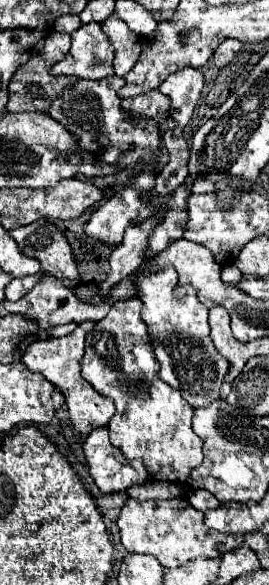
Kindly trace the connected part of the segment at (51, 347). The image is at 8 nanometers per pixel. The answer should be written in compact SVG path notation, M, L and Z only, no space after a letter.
M86 321L86 323L78 325L66 337L52 337L52 339L36 341L26 349L26 353L22 357L24 365L28 365L32 371L42 373L48 381L58 385L58 389L66 397L70 421L72 421L74 429L82 435L88 435L94 427L106 425L114 415L114 403L108 397L102 397L98 391L94 391L94 387L80 375L80 359L82 359L82 353L84 353L84 339L86 339L86 333L92 327L94 327L94 323Z

